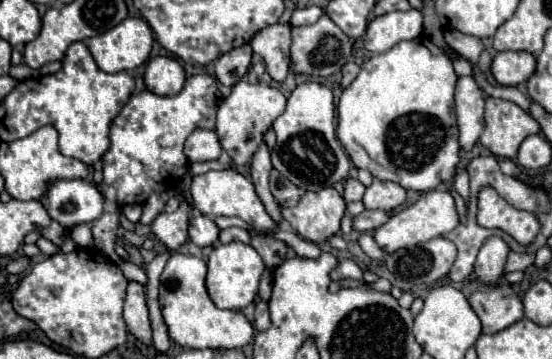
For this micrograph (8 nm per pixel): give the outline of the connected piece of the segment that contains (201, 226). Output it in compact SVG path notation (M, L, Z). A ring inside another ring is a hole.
M193 209L189 217L189 239L199 247L207 247L215 245L217 237L219 237L219 227L215 225L215 221Z

